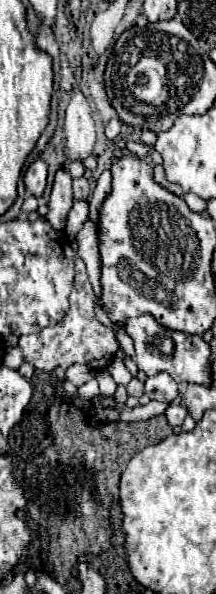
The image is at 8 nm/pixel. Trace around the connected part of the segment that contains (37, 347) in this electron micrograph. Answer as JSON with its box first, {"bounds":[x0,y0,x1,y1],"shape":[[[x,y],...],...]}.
{"bounds":[19,259,119,371],"shape":[[[81,259],[75,261],[75,287],[69,295],[69,301],[71,307],[67,315],[55,327],[47,327],[37,335],[19,337],[19,347],[25,355],[25,361],[41,371],[53,371],[55,367],[67,369],[73,363],[83,363],[93,371],[107,369],[115,359],[119,345],[115,341],[113,327],[105,327],[95,319],[95,293],[87,277],[85,263]]]}

